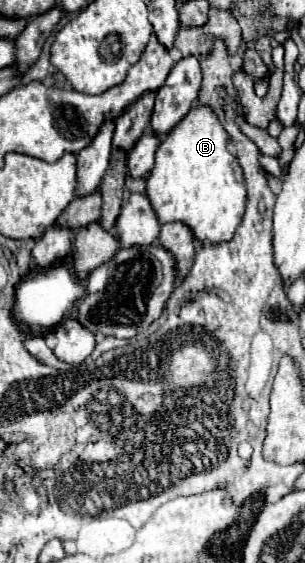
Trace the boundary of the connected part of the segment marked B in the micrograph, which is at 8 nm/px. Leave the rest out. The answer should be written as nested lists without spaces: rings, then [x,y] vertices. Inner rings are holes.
[[[205,104],[193,106],[191,112],[177,126],[173,126],[173,130],[163,138],[161,146],[157,148],[155,166],[147,176],[147,196],[161,224],[179,220],[187,224],[193,230],[195,238],[201,240],[203,244],[227,242],[233,238],[237,226],[241,224],[243,212],[245,212],[247,192],[245,192],[243,170],[237,158],[229,152],[227,144],[229,144],[229,134],[221,126],[213,108]]]

